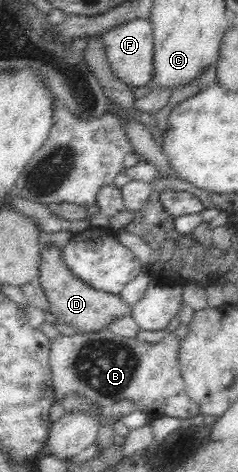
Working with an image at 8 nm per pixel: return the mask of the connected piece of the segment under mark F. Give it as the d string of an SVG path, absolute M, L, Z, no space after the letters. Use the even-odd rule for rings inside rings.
M132 19L100 34L111 71L131 89L147 85L154 74L153 27L149 19Z

